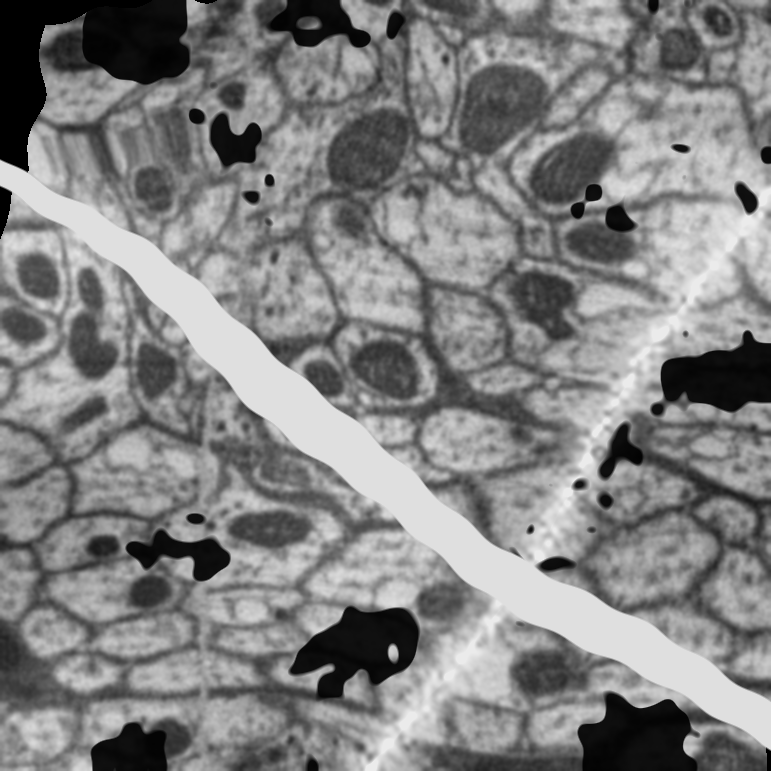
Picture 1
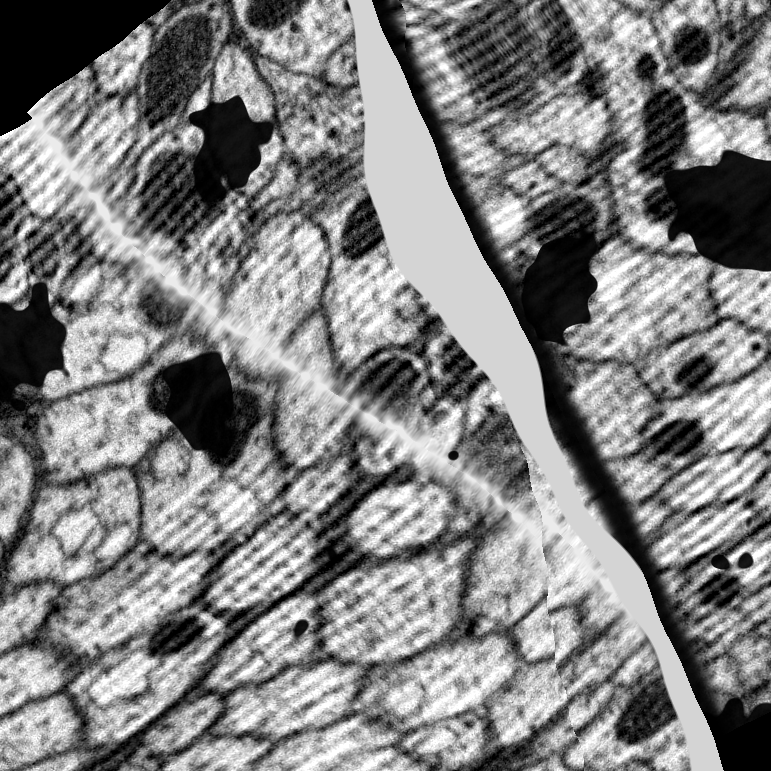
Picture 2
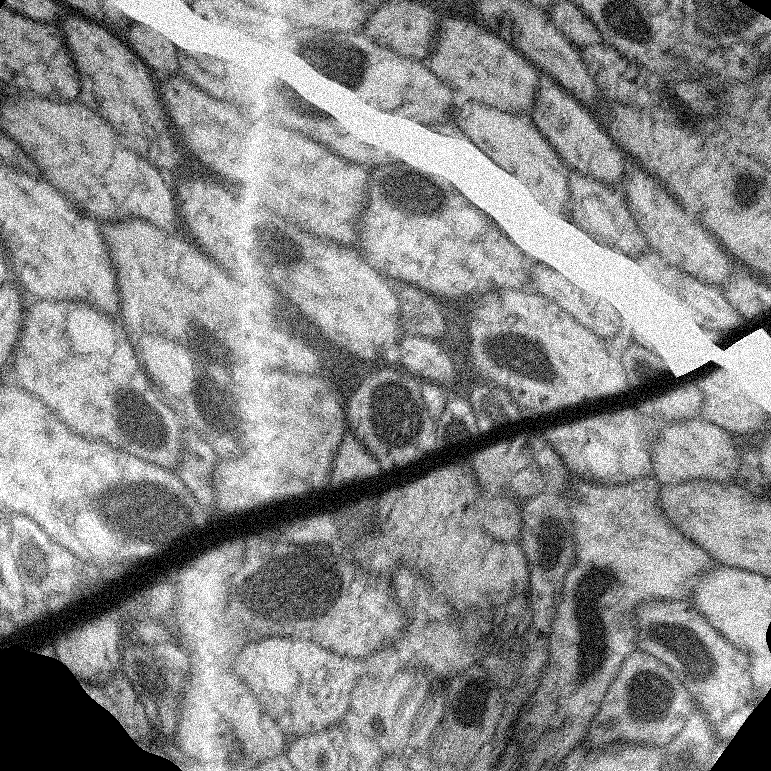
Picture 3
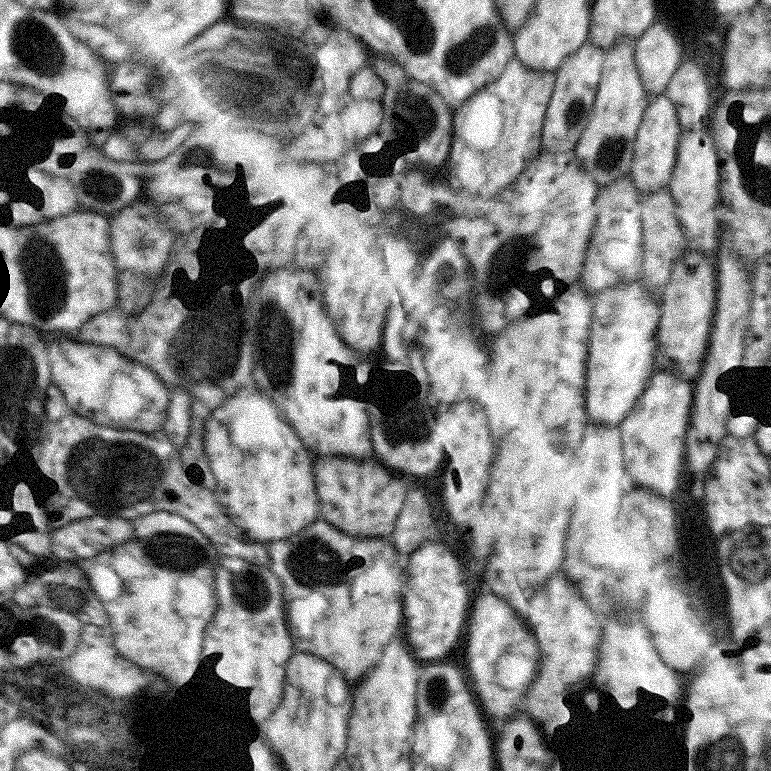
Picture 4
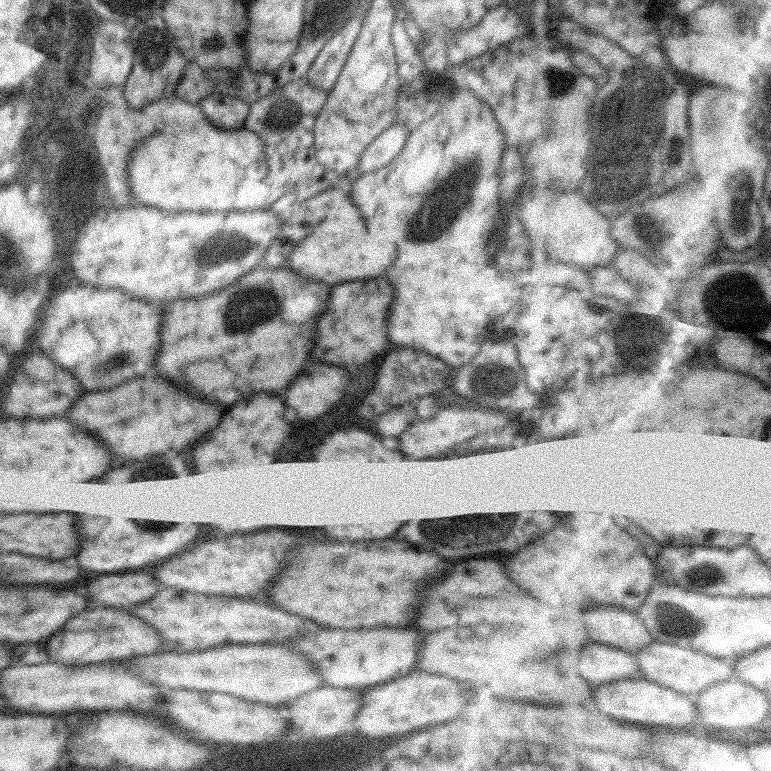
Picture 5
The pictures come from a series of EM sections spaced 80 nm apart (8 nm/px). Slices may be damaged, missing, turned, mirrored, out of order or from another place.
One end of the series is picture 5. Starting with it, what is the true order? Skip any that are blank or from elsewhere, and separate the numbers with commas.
5, 2, 4, 1, 3

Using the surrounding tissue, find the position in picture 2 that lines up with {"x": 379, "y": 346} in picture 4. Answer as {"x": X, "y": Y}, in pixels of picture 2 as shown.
{"x": 425, "y": 331}

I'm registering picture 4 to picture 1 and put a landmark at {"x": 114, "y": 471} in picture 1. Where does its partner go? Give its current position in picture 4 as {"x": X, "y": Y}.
{"x": 505, "y": 115}

